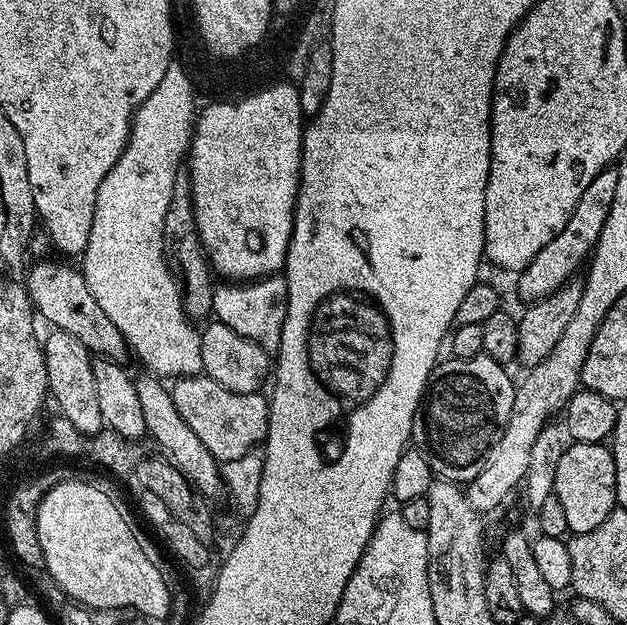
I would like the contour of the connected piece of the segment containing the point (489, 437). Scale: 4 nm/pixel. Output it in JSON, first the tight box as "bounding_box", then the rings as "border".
{"bounding_box":[410,354,516,484],"border":[[[487,354],[447,359],[439,361],[430,373],[410,437],[439,479],[468,484],[484,468],[488,452],[502,435],[508,416],[512,416],[516,382],[510,379],[507,367]]]}

